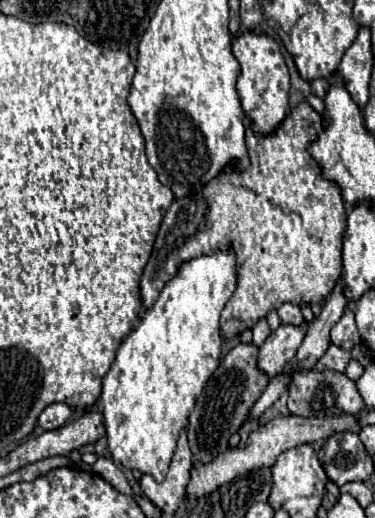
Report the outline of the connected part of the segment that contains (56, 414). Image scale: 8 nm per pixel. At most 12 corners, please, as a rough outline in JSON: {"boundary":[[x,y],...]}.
{"boundary":[[53,403],[39,415],[45,431],[65,425],[69,405]]}

